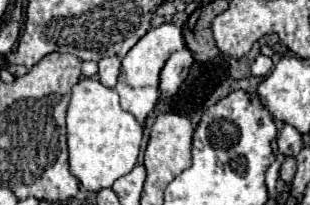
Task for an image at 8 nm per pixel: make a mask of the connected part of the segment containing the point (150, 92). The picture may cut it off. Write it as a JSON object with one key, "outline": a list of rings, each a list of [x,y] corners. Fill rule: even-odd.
{"outline":[[[163,23],[159,27],[151,27],[135,45],[133,49],[123,57],[121,61],[121,75],[117,79],[115,91],[121,97],[121,107],[129,113],[133,113],[141,125],[145,125],[145,119],[149,115],[149,111],[153,111],[157,107],[159,101],[159,73],[161,67],[165,65],[165,61],[169,59],[169,55],[175,49],[183,49],[185,41],[181,35],[181,29],[175,27],[173,23]]]}

